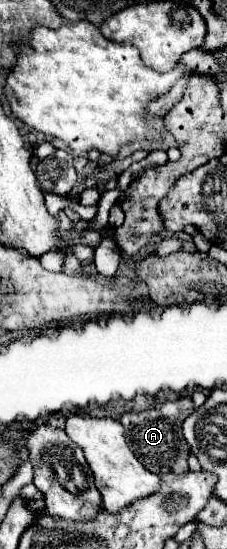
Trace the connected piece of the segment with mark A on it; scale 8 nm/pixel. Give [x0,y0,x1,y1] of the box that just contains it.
[120,398,194,476]

